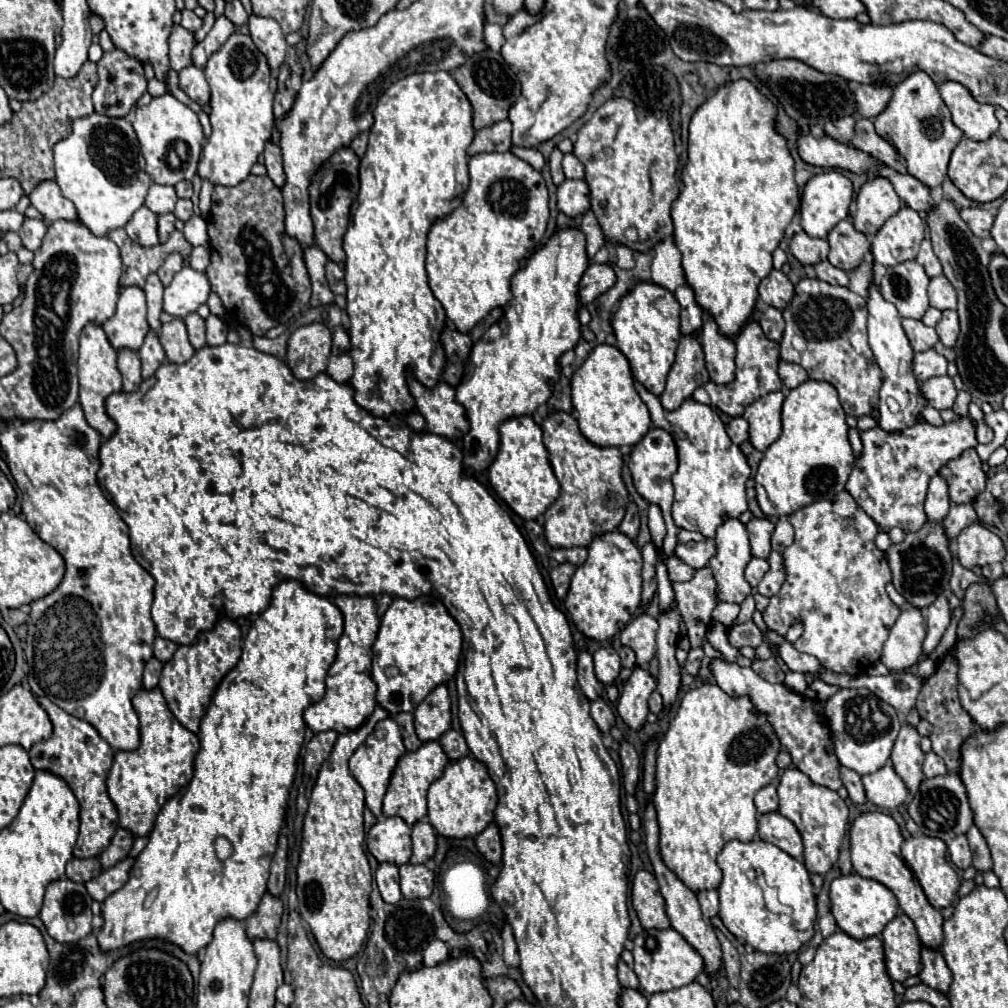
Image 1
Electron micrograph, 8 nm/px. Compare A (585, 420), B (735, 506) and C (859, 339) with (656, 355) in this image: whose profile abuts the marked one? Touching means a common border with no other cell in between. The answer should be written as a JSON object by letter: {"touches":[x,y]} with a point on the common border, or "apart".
{"A":{"touches":[626,359]},"B":{"touches":[646,388]},"C":"apart"}

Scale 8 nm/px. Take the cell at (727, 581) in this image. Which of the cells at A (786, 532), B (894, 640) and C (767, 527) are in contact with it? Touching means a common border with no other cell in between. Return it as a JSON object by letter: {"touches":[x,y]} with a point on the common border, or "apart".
{"A":"apart","B":"apart","C":{"touches":[748,540]}}

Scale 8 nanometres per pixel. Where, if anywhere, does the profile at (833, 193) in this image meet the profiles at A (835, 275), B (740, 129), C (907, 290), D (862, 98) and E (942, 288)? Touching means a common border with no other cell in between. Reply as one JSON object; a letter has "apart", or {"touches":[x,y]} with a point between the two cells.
{"A":"apart","B":{"touches":[799,199]},"C":"apart","D":"apart","E":"apart"}

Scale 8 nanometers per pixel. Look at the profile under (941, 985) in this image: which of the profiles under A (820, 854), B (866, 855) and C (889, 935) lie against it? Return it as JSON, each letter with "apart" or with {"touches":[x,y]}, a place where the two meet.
{"A":"apart","B":{"touches":[930,948]},"C":{"touches":[920,961]}}

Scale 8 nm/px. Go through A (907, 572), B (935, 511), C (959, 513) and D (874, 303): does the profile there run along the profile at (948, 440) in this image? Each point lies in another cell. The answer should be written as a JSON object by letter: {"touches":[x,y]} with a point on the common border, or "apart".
{"A":{"touches":[916,531]},"B":{"touches":[925,498]},"C":"apart","D":{"touches":[895,431]}}

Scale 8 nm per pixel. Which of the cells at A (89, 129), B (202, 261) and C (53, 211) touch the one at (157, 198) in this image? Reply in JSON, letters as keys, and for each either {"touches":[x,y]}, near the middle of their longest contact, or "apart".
{"A":{"touches":[146,193]},"B":"apart","C":"apart"}

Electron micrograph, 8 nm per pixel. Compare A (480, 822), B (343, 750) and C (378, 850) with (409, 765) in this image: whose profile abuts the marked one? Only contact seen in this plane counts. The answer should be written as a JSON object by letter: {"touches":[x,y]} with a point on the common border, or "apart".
{"A":{"touches":[430,785]},"B":"apart","C":{"touches":[398,817]}}

